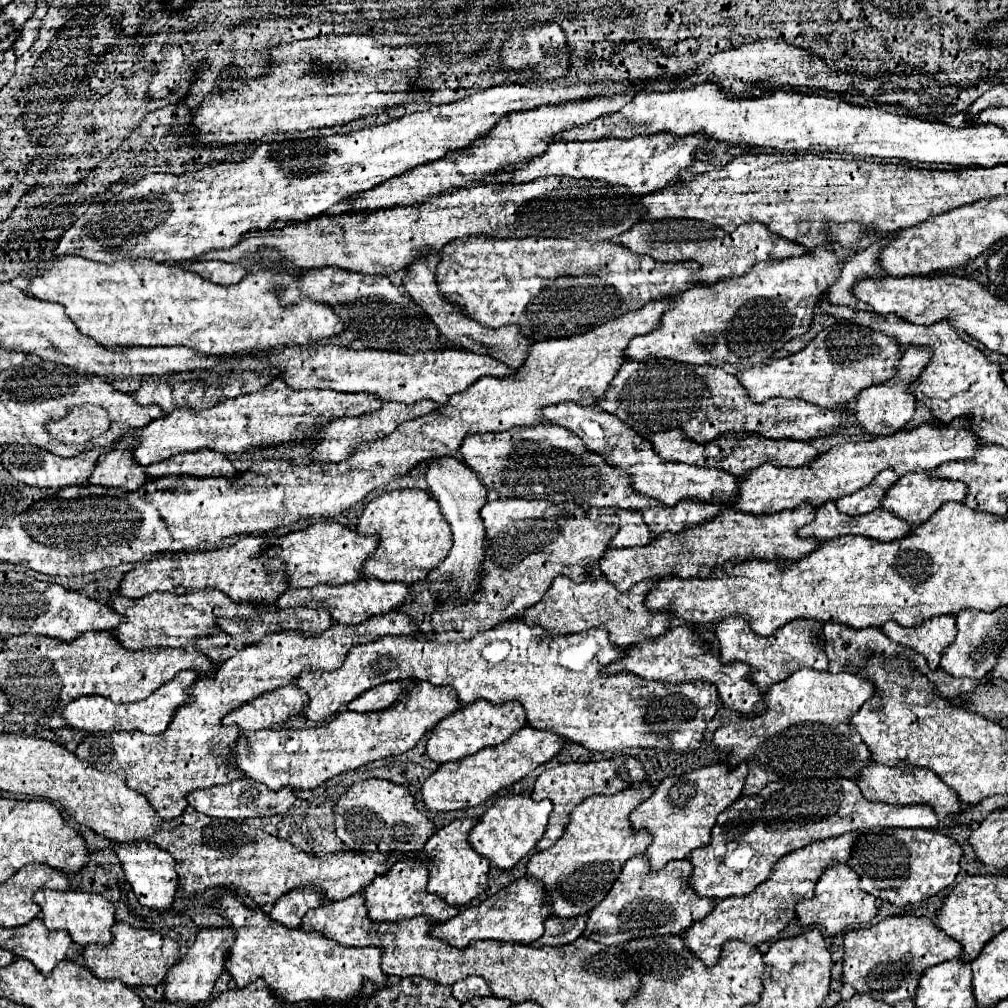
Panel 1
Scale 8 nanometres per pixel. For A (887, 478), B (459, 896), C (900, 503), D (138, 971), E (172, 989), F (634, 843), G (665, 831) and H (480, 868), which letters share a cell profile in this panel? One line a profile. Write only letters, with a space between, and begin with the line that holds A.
A
B H
C
D
E
F
G

